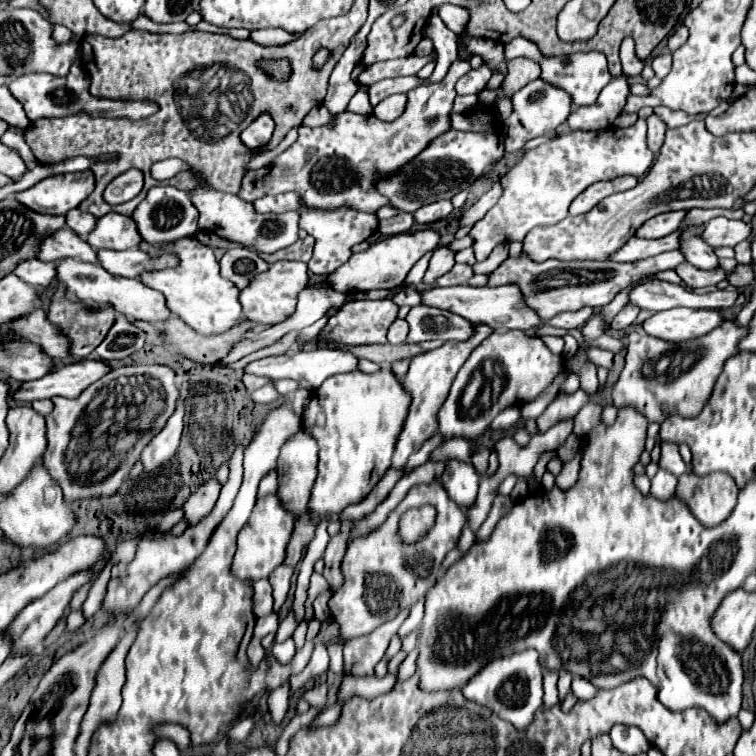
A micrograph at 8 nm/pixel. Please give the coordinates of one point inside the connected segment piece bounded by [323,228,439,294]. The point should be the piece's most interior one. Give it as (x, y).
(385, 262)

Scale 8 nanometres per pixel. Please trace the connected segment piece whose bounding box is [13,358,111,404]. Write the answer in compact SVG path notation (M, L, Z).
M93 358L75 360L35 382L23 382L21 388L13 394L13 400L31 404L35 400L53 398L53 396L77 398L89 384L105 376L109 370L111 368L101 360L93 360Z

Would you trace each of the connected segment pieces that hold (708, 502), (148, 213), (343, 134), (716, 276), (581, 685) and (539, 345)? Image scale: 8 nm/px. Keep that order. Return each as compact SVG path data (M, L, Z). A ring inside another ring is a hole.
M687 472L679 478L675 496L689 506L691 514L703 526L711 528L711 524L721 524L733 512L739 488L731 476L723 472L711 472L707 476Z
M173 186L151 188L147 198L133 212L133 220L137 222L139 234L149 244L169 244L197 232L197 208L191 204L191 198L185 192Z
M455 60L441 82L423 84L407 92L407 108L395 122L383 124L383 120L375 116L343 112L337 114L333 128L301 126L295 144L271 166L247 172L239 196L253 202L263 196L277 196L295 190L309 208L351 206L363 212L375 212L381 206L387 206L387 198L375 192L375 176L393 176L419 156L435 136L441 136L451 128L449 116L455 100L455 82L469 70L469 62Z
M685 262L685 264L681 264L681 266L675 268L675 270L677 270L677 274L683 278L683 282L685 282L685 286L687 286L689 290L703 288L703 286L713 286L713 284L725 280L725 270L723 270L723 268L705 272L705 270L695 268L693 264L687 264L687 262Z
M575 678L573 684L571 684L571 692L573 692L579 700L589 700L589 698L595 696L597 688L595 688L591 682L587 682L587 680L579 680L579 678Z
M507 330L507 332L493 332L489 338L485 338L469 356L469 360L461 366L459 374L453 380L453 386L449 390L447 400L443 402L441 410L437 412L437 426L443 434L443 442L451 438L465 438L465 440L477 440L483 436L483 432L489 428L493 418L513 404L525 404L535 400L551 382L553 378L563 370L563 358L553 354L541 338L527 338L519 330ZM475 370L479 370L483 382L479 386L479 394L471 408L461 408L461 396L465 386L471 382Z

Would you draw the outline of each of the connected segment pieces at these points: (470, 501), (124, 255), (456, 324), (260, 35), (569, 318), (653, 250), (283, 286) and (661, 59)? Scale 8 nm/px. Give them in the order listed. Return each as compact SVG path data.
M451 460L443 474L443 486L455 504L465 512L475 506L477 490L479 490L479 474L475 472L473 464Z
M139 248L133 250L99 250L97 252L99 264L115 276L125 276L125 278L139 278L143 272L151 270L163 270L163 268L175 268L179 266L179 258L173 252L161 254L161 256L151 256Z
M415 306L407 314L409 334L407 344L419 344L425 340L457 340L465 342L475 334L475 326L469 320L463 320L461 316L455 316L453 312L441 310L441 308L429 308L429 306Z
M265 28L265 30L253 30L251 40L259 42L261 46L283 46L293 40L293 34L287 34L281 28Z
M581 308L579 312L561 312L559 316L551 318L551 320L549 320L549 324L551 324L551 326L555 326L555 328L575 330L575 328L583 328L591 314L593 314L593 308Z
M687 226L677 228L675 232L657 238L657 240L643 240L643 238L631 238L619 252L615 252L611 256L613 262L635 262L635 260L643 260L649 256L657 256L661 252L667 250L675 250L679 248L679 232L687 230Z
M279 260L267 272L259 274L245 290L241 290L239 300L243 306L243 314L247 316L247 320L255 324L269 324L269 326L279 324L295 312L297 296L303 288L307 288L307 284L309 284L309 274L305 262Z
M661 54L657 58L653 58L651 62L657 78L665 78L671 72L671 54Z

